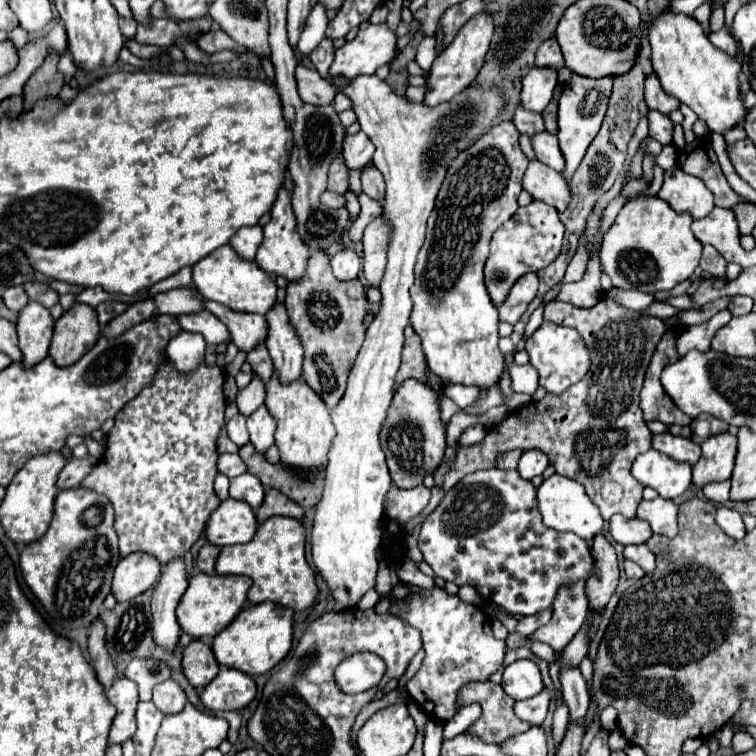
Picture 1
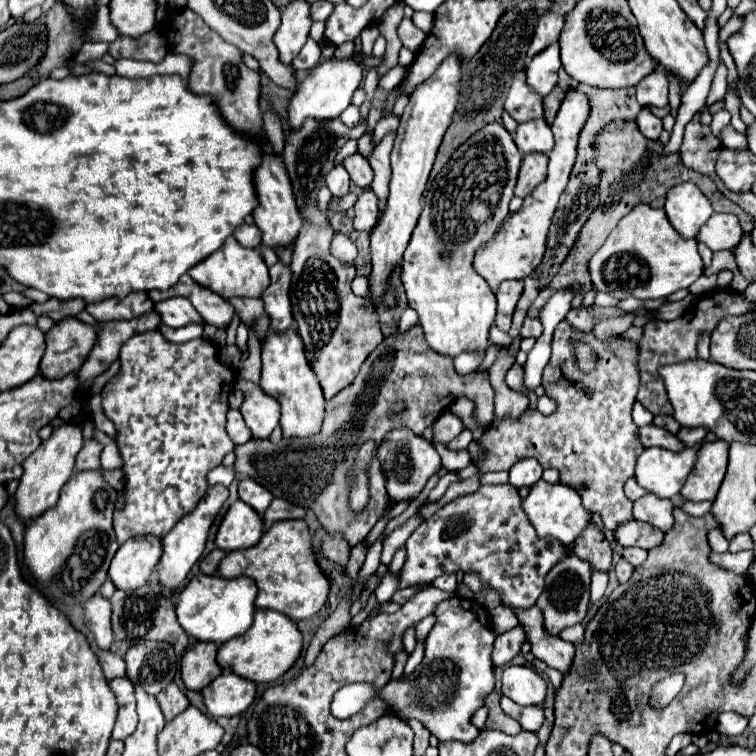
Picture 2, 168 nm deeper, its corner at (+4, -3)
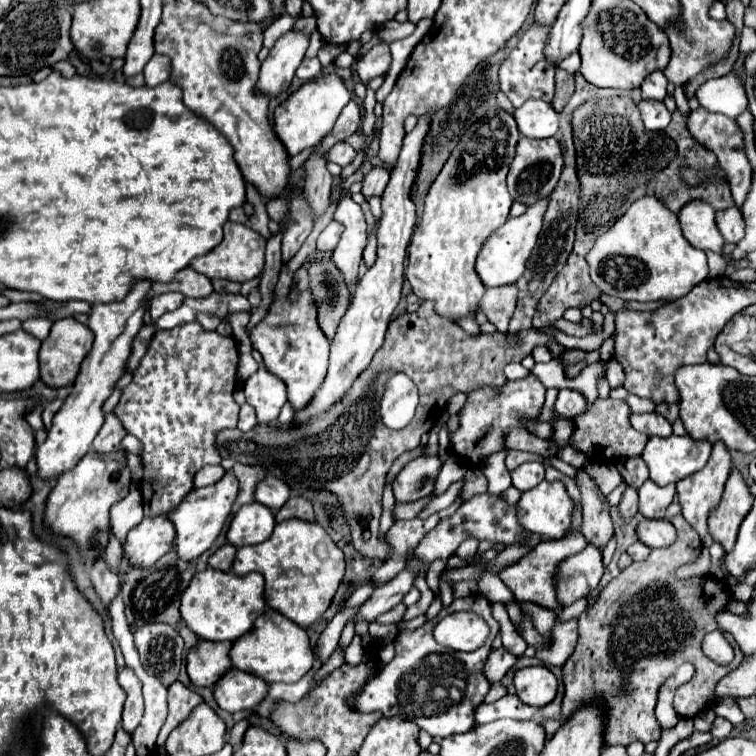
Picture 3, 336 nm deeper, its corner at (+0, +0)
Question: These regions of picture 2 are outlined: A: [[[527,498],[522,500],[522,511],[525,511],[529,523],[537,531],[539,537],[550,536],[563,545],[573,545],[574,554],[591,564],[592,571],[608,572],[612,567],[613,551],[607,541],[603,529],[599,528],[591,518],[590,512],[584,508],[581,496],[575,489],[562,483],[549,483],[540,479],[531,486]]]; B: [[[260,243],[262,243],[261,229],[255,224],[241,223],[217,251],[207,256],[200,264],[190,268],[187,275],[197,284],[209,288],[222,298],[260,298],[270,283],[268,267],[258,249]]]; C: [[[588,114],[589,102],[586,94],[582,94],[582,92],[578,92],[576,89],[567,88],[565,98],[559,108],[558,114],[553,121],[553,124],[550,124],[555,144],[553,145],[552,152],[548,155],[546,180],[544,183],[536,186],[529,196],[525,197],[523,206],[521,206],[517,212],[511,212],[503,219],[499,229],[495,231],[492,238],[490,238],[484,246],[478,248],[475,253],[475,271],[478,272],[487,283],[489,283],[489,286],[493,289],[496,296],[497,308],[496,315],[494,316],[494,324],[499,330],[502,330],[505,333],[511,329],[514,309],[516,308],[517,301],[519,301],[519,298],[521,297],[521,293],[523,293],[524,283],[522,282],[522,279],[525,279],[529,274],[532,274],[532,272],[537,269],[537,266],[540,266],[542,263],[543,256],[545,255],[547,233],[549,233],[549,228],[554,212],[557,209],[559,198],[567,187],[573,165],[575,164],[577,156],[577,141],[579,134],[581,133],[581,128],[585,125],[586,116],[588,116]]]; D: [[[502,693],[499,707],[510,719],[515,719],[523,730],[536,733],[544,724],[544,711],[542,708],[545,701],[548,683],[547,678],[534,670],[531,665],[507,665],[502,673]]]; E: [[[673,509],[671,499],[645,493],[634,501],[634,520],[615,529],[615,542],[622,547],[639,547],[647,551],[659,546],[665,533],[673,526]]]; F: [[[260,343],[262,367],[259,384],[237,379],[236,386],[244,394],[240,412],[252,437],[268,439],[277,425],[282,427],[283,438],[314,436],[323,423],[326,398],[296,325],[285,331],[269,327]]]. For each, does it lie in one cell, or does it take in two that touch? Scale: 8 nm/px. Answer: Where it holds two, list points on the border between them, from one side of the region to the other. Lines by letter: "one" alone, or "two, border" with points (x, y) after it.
A: two, border (591, 520), (576, 536), (573, 544)
B: two, border (232, 236), (247, 247), (257, 248)
C: two, border (521, 279), (506, 279), (496, 288), (496, 291)
D: two, border (501, 694), (506, 695), (522, 706), (541, 705)
E: two, border (634, 519), (650, 523), (665, 532)
F: two, border (259, 384), (264, 391), (276, 398), (279, 405), (280, 424)

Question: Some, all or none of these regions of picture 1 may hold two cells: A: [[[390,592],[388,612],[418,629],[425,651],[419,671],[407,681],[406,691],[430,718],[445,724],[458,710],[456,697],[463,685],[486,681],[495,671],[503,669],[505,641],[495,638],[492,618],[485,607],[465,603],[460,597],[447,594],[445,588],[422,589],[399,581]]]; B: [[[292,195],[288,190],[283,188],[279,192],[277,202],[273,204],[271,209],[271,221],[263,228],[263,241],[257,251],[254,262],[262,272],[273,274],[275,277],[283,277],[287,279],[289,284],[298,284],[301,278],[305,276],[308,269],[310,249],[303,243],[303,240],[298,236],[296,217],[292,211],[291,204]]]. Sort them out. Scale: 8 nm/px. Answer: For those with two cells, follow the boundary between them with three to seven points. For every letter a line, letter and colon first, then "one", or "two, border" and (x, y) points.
A: one
B: one

